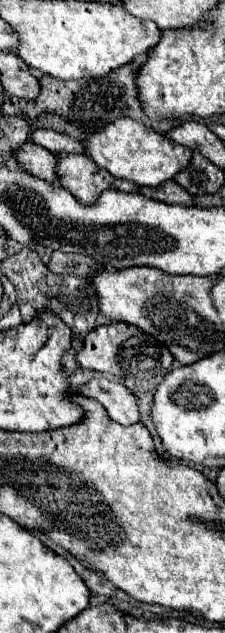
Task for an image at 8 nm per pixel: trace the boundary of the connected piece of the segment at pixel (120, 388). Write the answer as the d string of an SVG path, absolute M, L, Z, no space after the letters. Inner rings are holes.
M106 377L92 379L78 389L78 395L96 399L108 411L108 415L120 425L132 425L140 421L136 401L122 383L110 381Z

